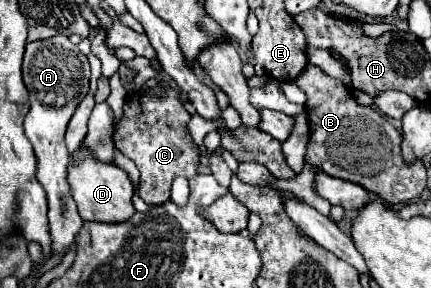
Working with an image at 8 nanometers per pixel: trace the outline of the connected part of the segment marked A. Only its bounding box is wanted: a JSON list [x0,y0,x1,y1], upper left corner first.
[23,36,91,254]

